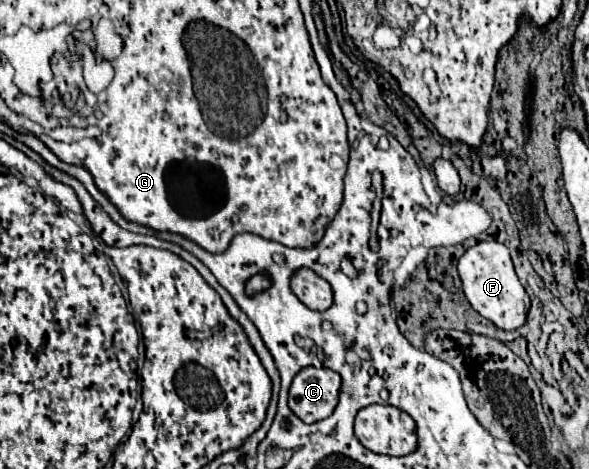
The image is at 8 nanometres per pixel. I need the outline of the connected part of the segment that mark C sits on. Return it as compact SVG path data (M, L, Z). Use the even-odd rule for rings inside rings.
M304 367L290 385L288 407L304 421L314 423L332 415L338 405L340 375L326 367Z

